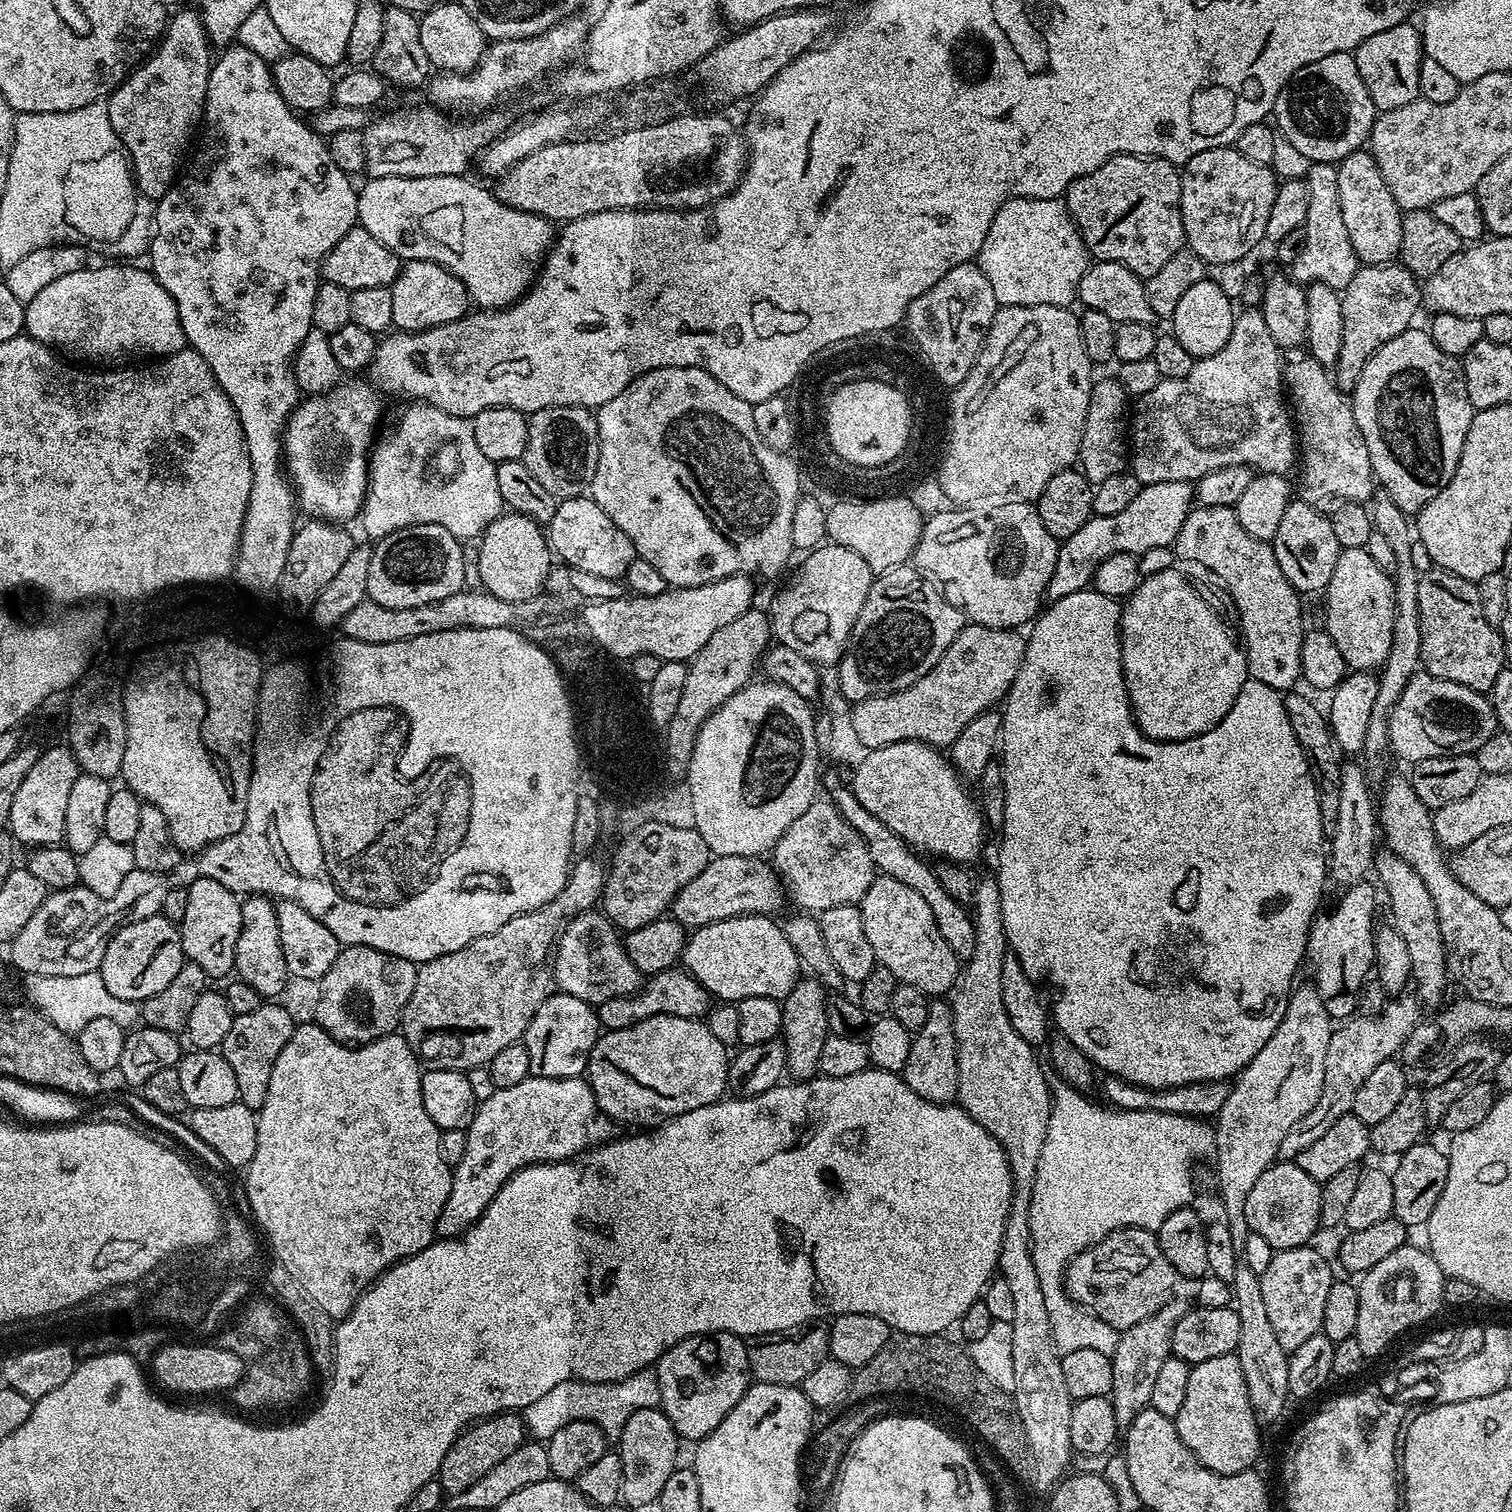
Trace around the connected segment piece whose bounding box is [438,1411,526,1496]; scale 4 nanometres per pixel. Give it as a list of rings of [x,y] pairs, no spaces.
[[[515,1411],[502,1412],[471,1425],[456,1437],[454,1446],[446,1450],[446,1458],[442,1458],[442,1466],[438,1473],[440,1485],[448,1496],[462,1494],[462,1490],[470,1490],[470,1486],[474,1486],[480,1478],[485,1477],[491,1468],[498,1466],[502,1458],[514,1454],[514,1450],[518,1450],[518,1446],[525,1442],[524,1417]]]

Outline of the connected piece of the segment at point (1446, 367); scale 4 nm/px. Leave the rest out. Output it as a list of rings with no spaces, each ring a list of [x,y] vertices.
[[[1413,326],[1398,334],[1398,338],[1390,338],[1390,342],[1386,342],[1366,362],[1356,383],[1356,390],[1351,393],[1350,403],[1358,430],[1369,451],[1372,475],[1382,492],[1405,514],[1419,514],[1429,502],[1438,498],[1446,482],[1454,478],[1474,415],[1457,361],[1438,350],[1425,329],[1423,332],[1419,326]]]

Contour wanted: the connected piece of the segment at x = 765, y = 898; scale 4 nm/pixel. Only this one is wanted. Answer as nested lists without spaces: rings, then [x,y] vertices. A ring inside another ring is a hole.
[[[717,856],[709,859],[706,870],[702,870],[702,874],[698,874],[698,878],[694,878],[686,886],[682,886],[682,890],[678,890],[678,894],[672,899],[670,916],[671,919],[678,921],[685,930],[695,930],[735,916],[772,914],[780,904],[780,888],[782,892],[782,881],[767,859],[754,856]]]

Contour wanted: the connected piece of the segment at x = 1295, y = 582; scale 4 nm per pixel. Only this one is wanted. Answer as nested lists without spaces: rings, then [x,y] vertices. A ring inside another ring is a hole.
[[[1299,498],[1293,499],[1286,514],[1282,514],[1278,534],[1274,534],[1270,543],[1278,558],[1278,566],[1282,566],[1282,574],[1286,574],[1290,586],[1294,586],[1297,592],[1323,593],[1327,589],[1330,574],[1334,574],[1334,566],[1342,551],[1338,538],[1334,538],[1334,526],[1327,515]]]

